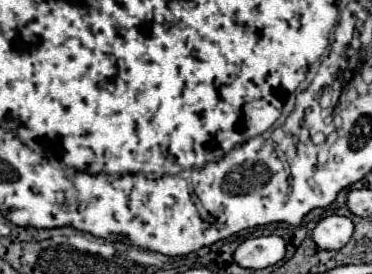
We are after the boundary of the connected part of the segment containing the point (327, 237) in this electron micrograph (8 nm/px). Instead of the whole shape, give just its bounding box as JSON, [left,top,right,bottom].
[313,215,353,249]

